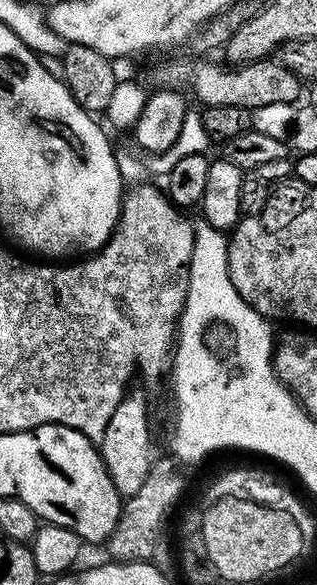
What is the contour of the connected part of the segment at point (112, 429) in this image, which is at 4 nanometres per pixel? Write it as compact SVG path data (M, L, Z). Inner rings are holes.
M126 393L119 408L111 412L111 420L107 420L107 432L103 432L99 443L101 459L111 476L111 484L115 484L122 499L139 492L139 487L147 481L147 472L151 472L155 457L153 434L149 431L149 406L143 395L133 393Z

